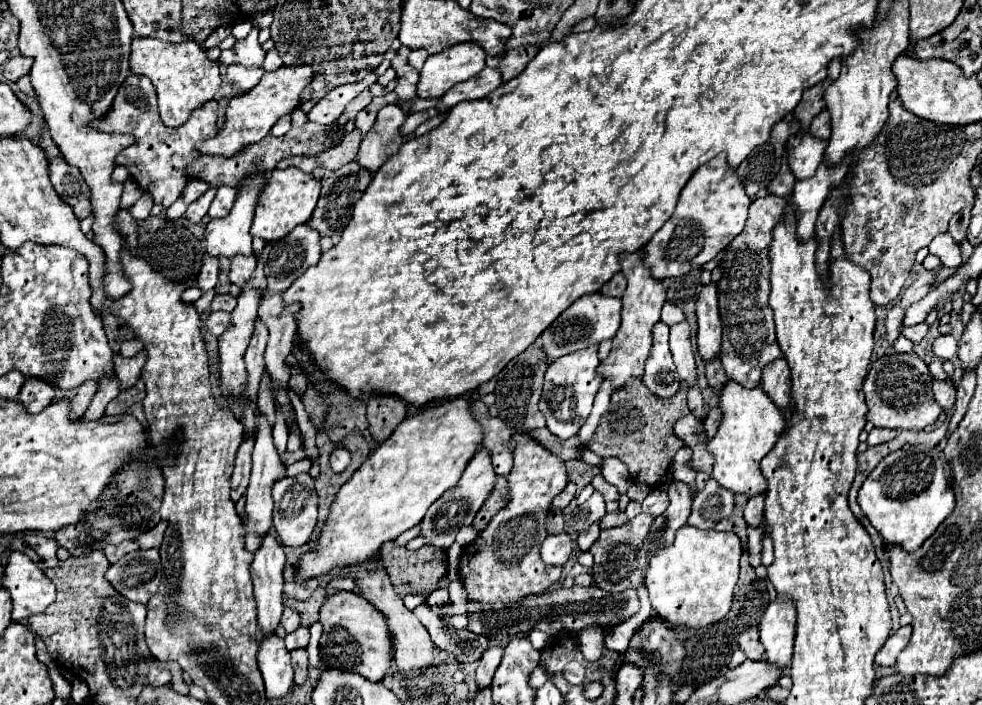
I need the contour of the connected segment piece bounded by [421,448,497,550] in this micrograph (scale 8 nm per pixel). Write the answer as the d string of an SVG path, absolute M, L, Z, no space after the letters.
M481 448L473 460L469 462L469 466L465 468L459 484L451 490L447 490L439 500L435 500L431 504L431 508L427 510L423 522L421 522L421 536L425 536L427 544L433 544L437 548L447 550L453 542L455 542L455 534L459 528L463 526L471 526L475 514L481 510L481 506L485 504L485 500L489 498L493 486L497 482L497 474L493 472L493 464L491 464L491 452L487 448Z

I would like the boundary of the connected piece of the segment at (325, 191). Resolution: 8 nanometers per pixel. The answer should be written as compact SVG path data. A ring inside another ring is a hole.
M351 162L347 166L343 166L341 170L329 172L329 170L313 170L313 176L317 180L321 180L321 198L313 210L313 218L309 218L309 226L313 226L321 236L337 236L343 232L345 224L349 222L351 214L353 214L353 204L355 200L359 200L359 196L363 196L365 188L371 182L371 172L365 170L363 166L359 166L357 162Z

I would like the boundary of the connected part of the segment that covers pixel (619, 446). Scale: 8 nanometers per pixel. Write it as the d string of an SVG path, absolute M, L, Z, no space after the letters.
M631 378L629 382L625 382L625 386L613 392L611 404L601 416L599 426L587 448L601 458L617 456L629 468L629 474L635 482L657 486L663 474L669 470L675 452L683 446L683 442L673 434L673 422L689 412L687 386L683 382L671 398L657 398L639 378Z

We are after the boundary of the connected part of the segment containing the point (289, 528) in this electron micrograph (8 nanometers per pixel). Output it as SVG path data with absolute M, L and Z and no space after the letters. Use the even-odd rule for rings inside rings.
M303 472L293 478L281 478L273 484L273 528L283 546L303 546L311 540L317 524L317 492L313 488L313 478Z

